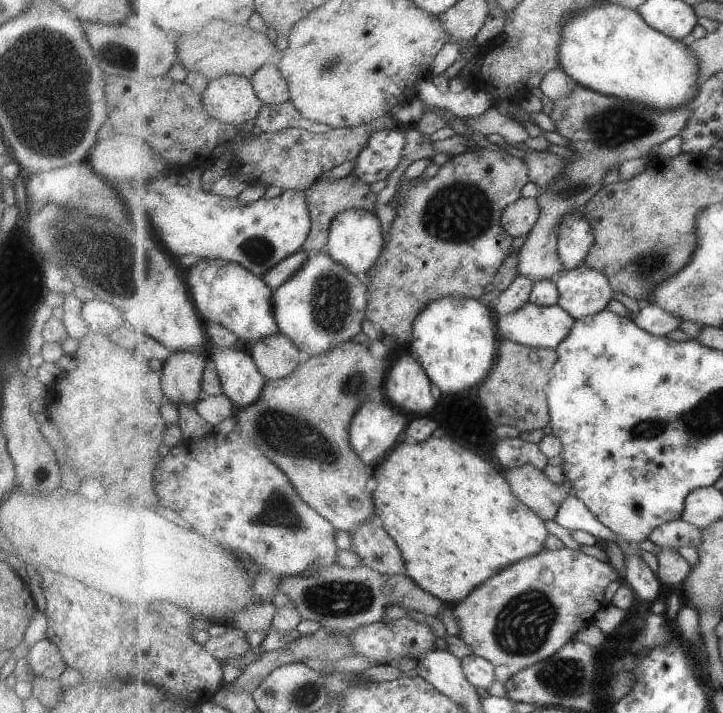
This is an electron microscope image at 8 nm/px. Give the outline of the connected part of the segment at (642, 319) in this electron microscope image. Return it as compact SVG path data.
M651 304L642 306L634 321L653 336L667 336L671 334L671 330L677 330L681 326L683 318L671 314L669 310L663 310L661 306Z

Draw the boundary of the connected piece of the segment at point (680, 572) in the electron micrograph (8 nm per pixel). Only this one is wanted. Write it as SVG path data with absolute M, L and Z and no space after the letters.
M649 544L647 548L659 558L658 577L663 583L675 586L684 582L689 576L692 566L677 552L677 549L662 548L660 545L654 546L653 544Z

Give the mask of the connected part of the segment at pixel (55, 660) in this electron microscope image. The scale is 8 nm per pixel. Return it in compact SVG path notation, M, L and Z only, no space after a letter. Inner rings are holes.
M46 638L29 647L27 654L25 654L25 662L29 666L29 672L35 678L41 676L46 679L57 679L66 668L59 649Z

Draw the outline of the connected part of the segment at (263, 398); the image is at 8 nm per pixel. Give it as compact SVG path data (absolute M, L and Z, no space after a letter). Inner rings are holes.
M347 341L331 352L305 357L302 366L291 376L268 381L262 395L254 403L235 411L236 431L249 440L255 440L259 450L287 473L307 504L321 516L327 517L338 531L347 532L361 526L365 520L371 520L377 513L372 489L376 469L365 464L354 450L350 440L351 420L363 402L382 396L387 372L394 358L393 353L387 351L379 360L367 346L361 345Z

